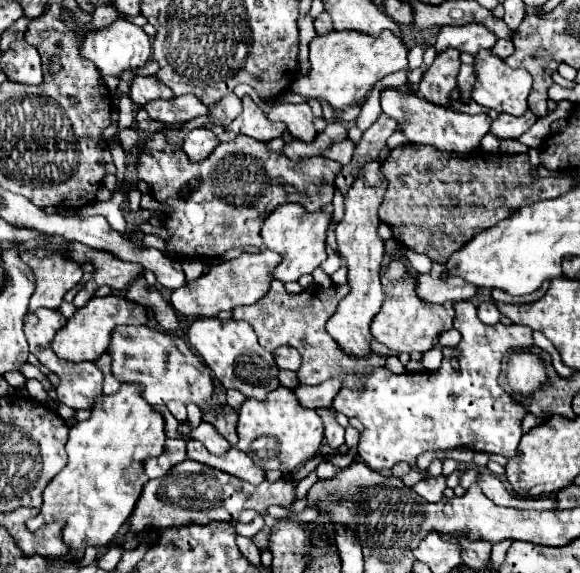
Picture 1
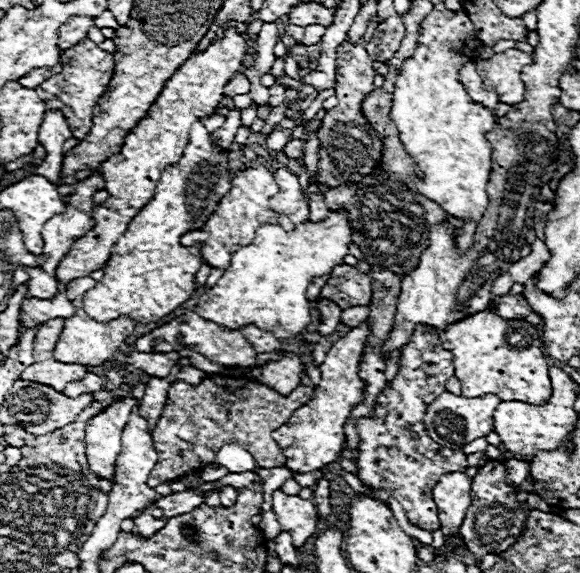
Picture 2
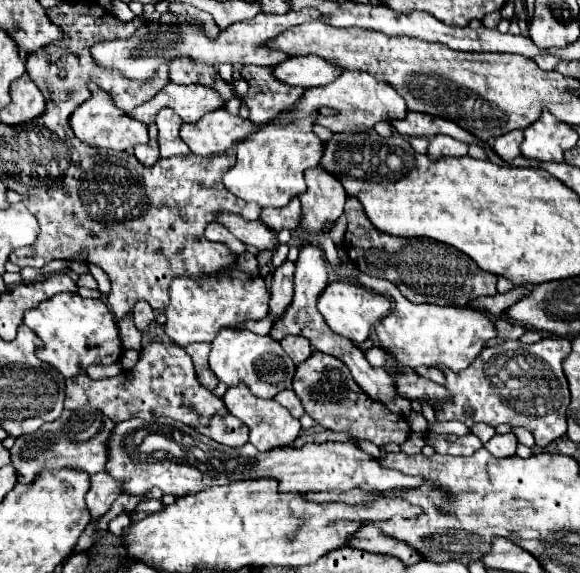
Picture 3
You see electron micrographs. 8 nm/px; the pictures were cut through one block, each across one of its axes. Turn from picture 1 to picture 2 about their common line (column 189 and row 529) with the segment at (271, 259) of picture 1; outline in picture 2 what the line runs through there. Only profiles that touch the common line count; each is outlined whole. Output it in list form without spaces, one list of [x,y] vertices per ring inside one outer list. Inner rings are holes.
[[[274,490],[272,500],[280,528],[290,532],[294,546],[300,548],[316,532],[316,524],[318,524],[316,504],[300,496],[288,496],[282,490]]]

